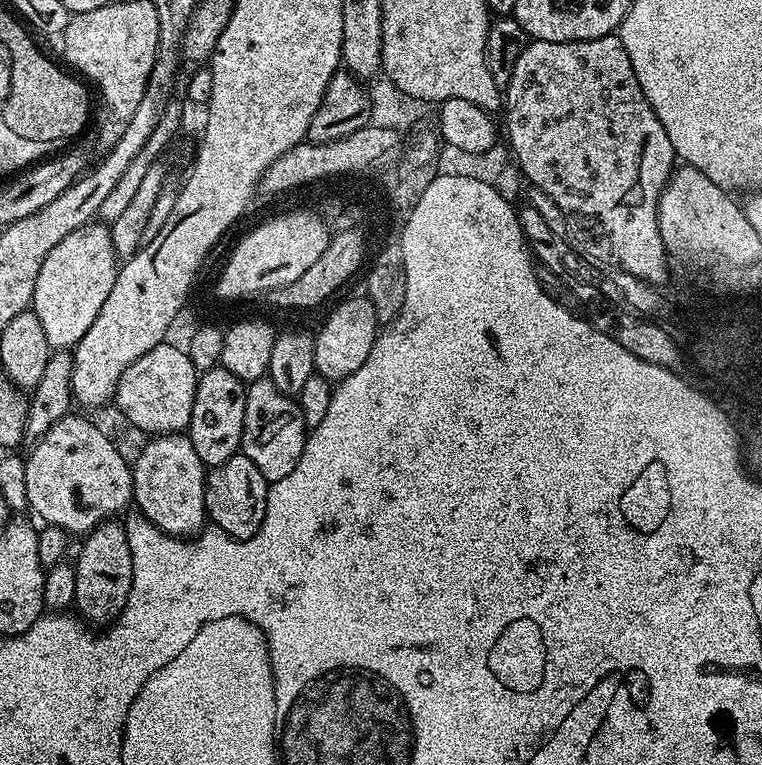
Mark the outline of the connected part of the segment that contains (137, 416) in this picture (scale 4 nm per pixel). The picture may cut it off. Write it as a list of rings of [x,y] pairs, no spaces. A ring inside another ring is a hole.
[[[162,343],[126,366],[116,387],[114,404],[134,427],[147,434],[180,434],[192,417],[197,379],[196,367],[188,353]]]

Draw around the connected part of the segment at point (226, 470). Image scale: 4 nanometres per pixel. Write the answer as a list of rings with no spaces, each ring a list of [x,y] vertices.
[[[243,454],[226,458],[226,462],[222,462],[217,468],[208,468],[204,477],[204,510],[207,519],[215,527],[230,534],[233,540],[248,540],[262,526],[262,518],[266,514],[269,483],[262,470],[258,470],[258,466],[254,466],[254,462],[250,462],[250,458],[246,458]]]

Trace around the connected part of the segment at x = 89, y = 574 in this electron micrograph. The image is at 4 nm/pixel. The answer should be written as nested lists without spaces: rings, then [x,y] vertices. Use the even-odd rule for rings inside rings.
[[[116,518],[101,520],[100,525],[87,533],[83,540],[80,557],[74,560],[76,570],[74,608],[85,621],[93,625],[100,624],[96,626],[107,626],[120,615],[130,598],[130,586],[134,578],[134,558],[130,554],[130,542],[123,523]]]

